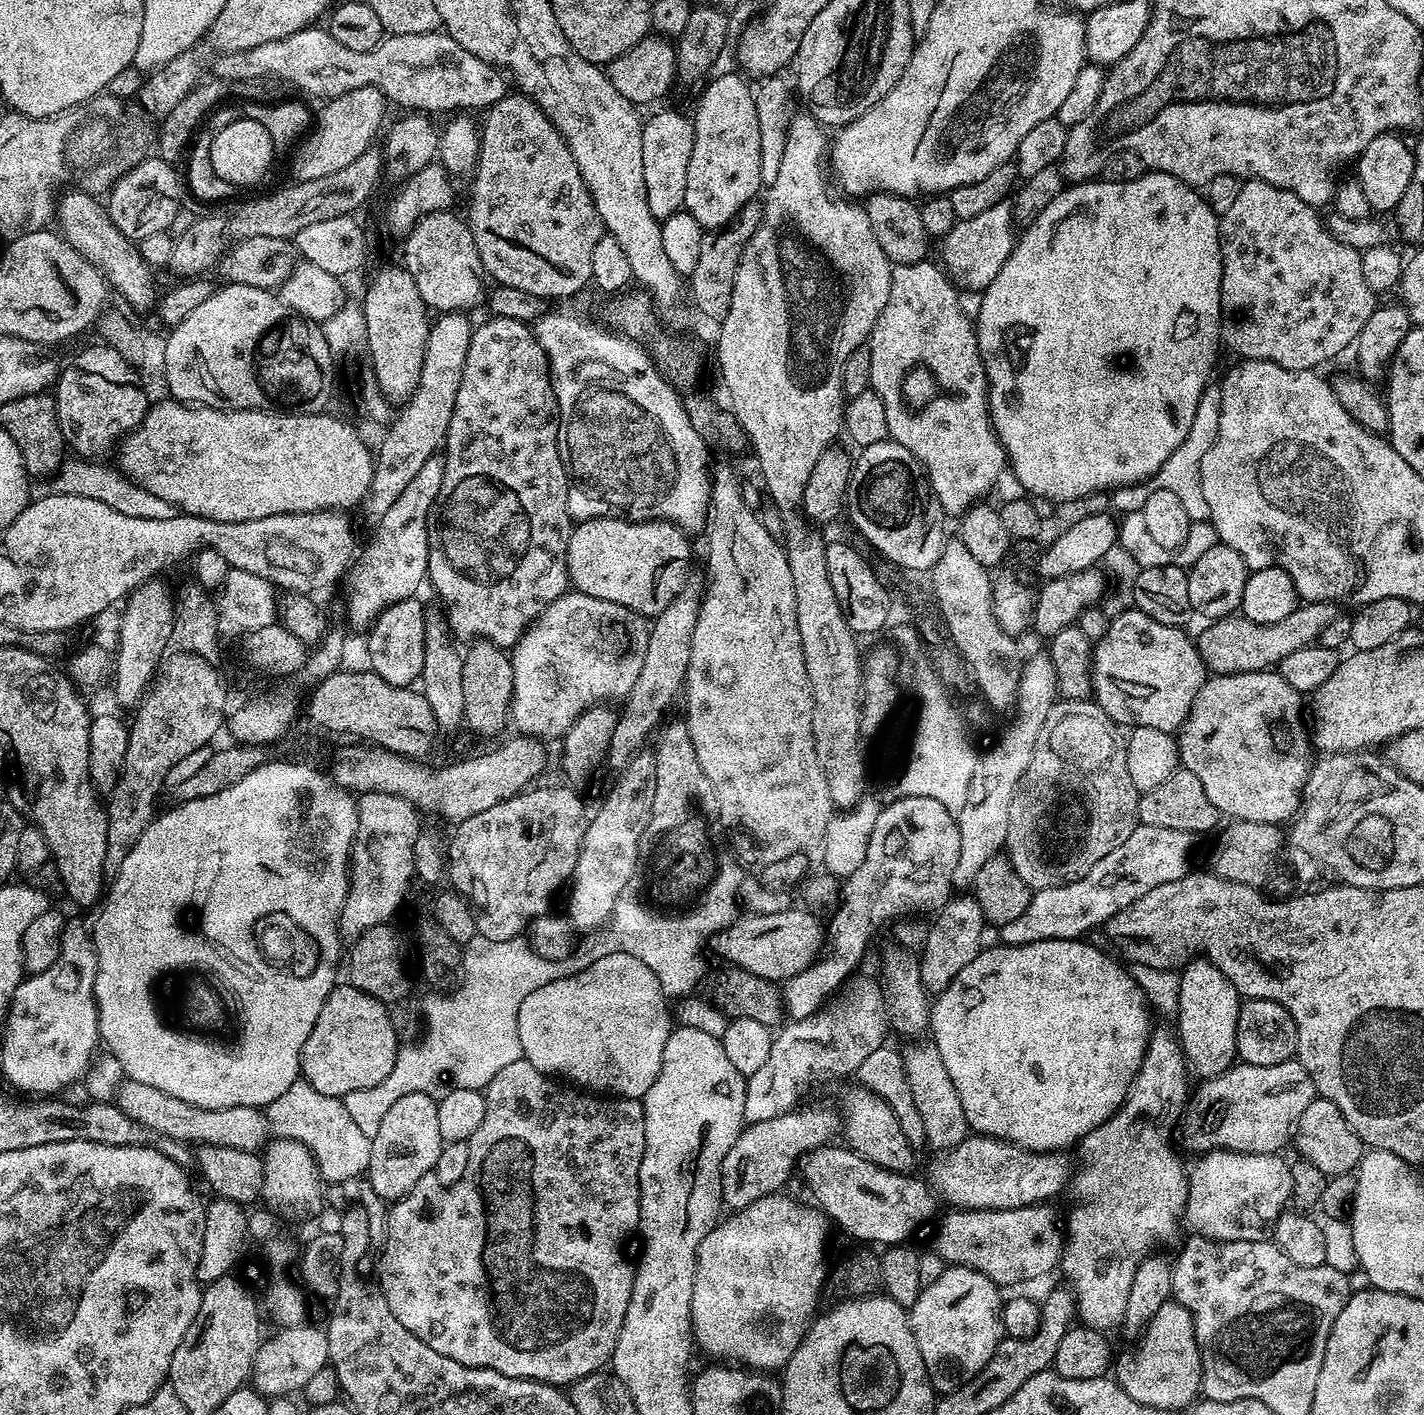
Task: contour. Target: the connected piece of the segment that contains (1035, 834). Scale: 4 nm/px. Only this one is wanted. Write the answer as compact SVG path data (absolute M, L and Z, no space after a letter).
M1061 699L1046 714L1030 761L1011 796L1004 847L1015 872L1033 891L1077 881L1130 838L1138 823L1140 792L1127 769L1126 744L1121 727L1095 701Z

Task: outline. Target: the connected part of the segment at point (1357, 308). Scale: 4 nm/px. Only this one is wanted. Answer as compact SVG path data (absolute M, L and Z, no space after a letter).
M1245 179L1244 184L1236 192L1236 197L1228 204L1228 209L1222 212L1220 222L1220 253L1222 254L1222 290L1220 291L1220 338L1225 349L1237 352L1237 357L1246 360L1269 360L1286 370L1306 370L1307 372L1319 369L1319 364L1335 358L1339 352L1353 347L1362 330L1366 326L1366 318L1378 307L1377 297L1366 286L1366 277L1362 275L1362 258L1355 248L1342 246L1338 238L1328 233L1325 221L1316 217L1317 209L1313 205L1302 202L1298 194L1285 188L1276 188L1265 180Z

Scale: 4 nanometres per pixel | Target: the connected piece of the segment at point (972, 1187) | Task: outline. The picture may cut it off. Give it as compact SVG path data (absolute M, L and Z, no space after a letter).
M970 1134L964 1139L964 1143L957 1146L957 1148L947 1149L937 1160L932 1160L928 1164L928 1176L926 1175L926 1183L933 1193L941 1201L944 1200L953 1209L959 1210L962 1208L973 1208L974 1210L1010 1210L1011 1208L1025 1208L1031 1204L1042 1204L1051 1201L1051 1196L1059 1194L1060 1190L1065 1189L1066 1183L1070 1178L1070 1164L1068 1168L1067 1155L1060 1152L1029 1152L1026 1148L1021 1148L1019 1144L1010 1144L1006 1140L998 1140L994 1136L981 1136L979 1134Z

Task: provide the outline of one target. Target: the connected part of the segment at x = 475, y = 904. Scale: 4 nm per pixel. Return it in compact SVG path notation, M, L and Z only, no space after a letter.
M571 786L564 788L536 788L529 787L527 790L510 797L508 800L498 802L498 806L490 806L490 810L482 810L482 814L474 814L474 818L466 818L461 824L455 825L452 841L446 848L446 876L452 879L451 887L462 896L467 896L473 909L476 911L476 931L490 938L494 942L506 942L507 940L519 937L527 929L532 921L540 916L549 915L552 899L556 896L556 891L560 887L567 885L572 879L572 872L576 869L580 847L584 841L584 835L588 829L590 819L589 809L584 809L584 804L580 801L581 793Z

